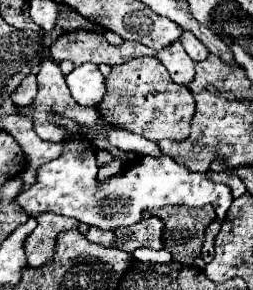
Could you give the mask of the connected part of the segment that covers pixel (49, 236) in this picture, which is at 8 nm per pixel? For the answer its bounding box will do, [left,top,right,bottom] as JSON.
[23,213,79,267]

